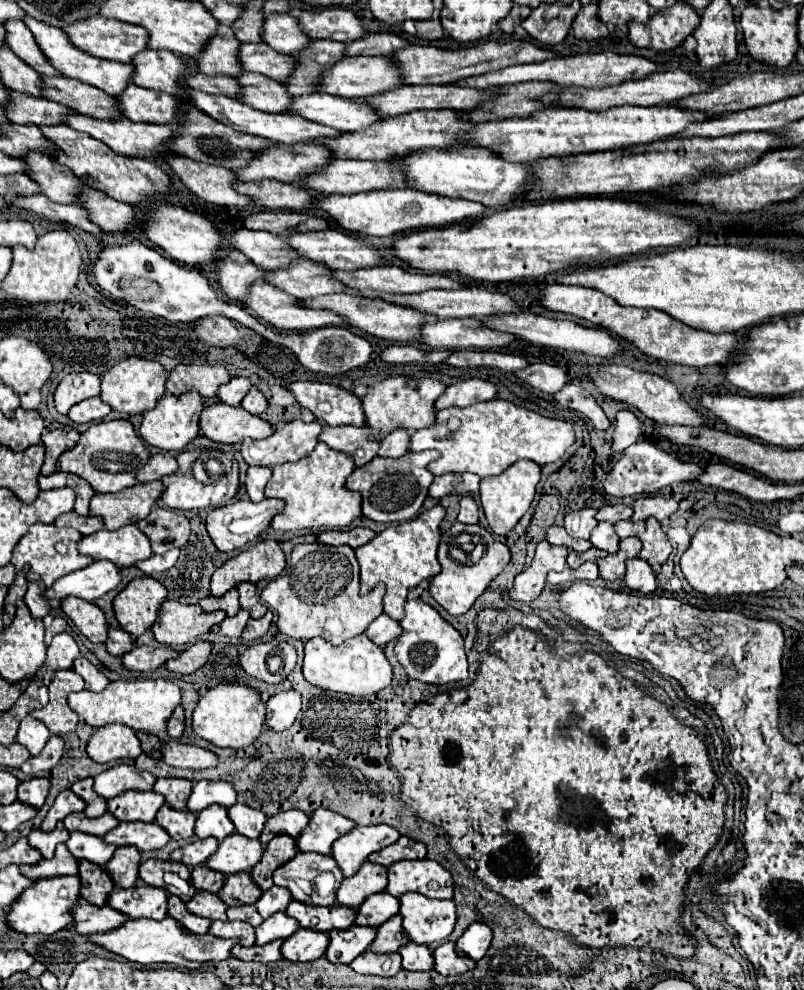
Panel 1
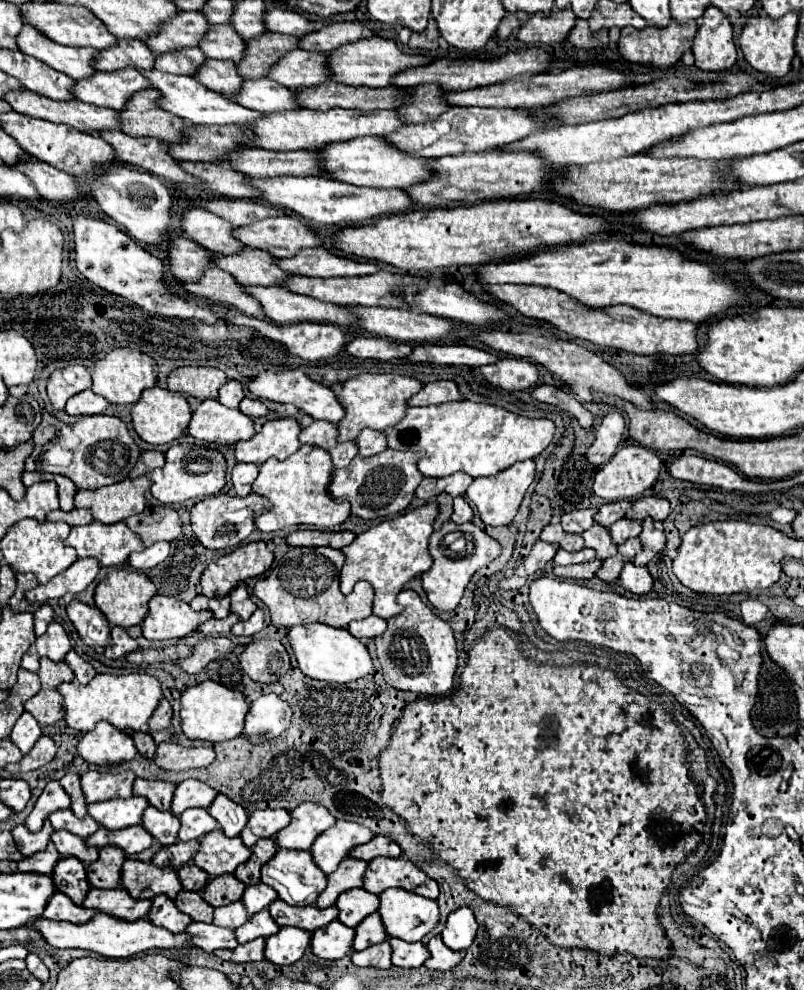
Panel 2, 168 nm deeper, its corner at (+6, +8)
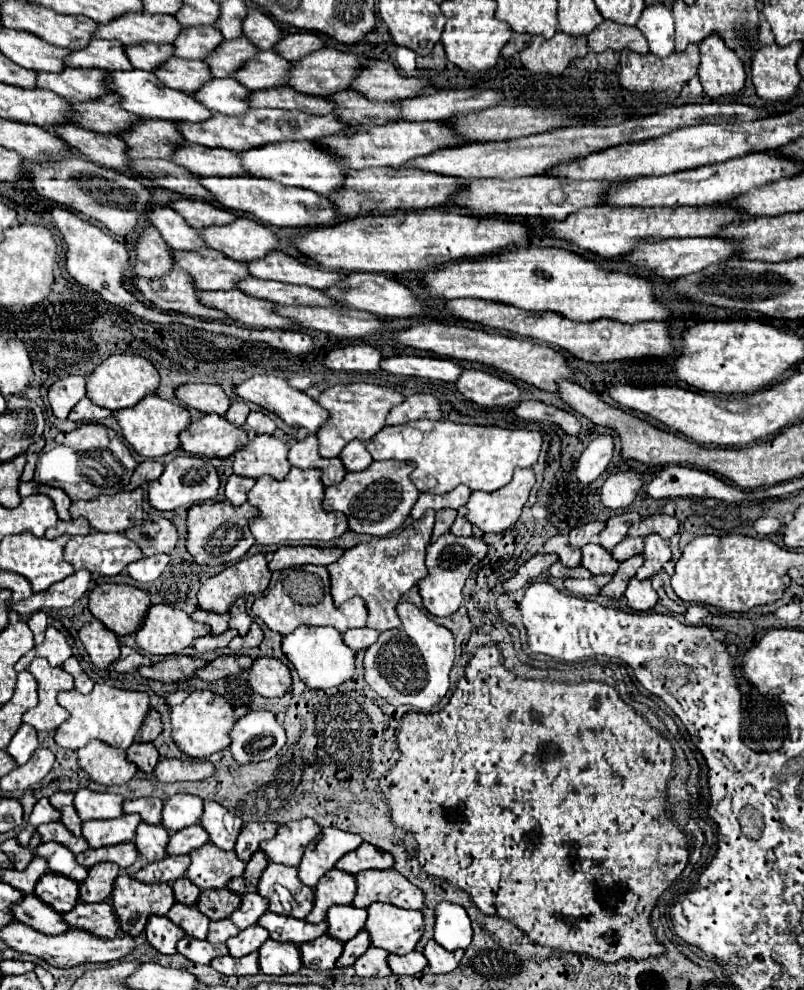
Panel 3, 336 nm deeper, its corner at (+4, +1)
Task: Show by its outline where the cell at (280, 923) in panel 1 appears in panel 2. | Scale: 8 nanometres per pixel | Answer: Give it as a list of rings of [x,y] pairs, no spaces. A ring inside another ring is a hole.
[[[263,909],[261,913],[255,913],[253,917],[249,917],[245,925],[237,927],[237,941],[239,943],[247,943],[247,941],[253,941],[257,937],[271,937],[279,929],[281,927],[273,921],[273,917],[269,915],[269,911]]]

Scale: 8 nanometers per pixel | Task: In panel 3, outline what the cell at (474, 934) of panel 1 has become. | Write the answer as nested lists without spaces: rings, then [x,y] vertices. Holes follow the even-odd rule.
[[[451,902],[437,904],[435,908],[435,930],[433,938],[447,950],[457,950],[457,948],[467,948],[473,938],[471,930],[471,920],[467,912]]]

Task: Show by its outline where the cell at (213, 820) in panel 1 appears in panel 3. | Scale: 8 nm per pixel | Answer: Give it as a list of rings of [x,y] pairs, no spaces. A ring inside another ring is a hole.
[[[195,824],[189,828],[183,828],[175,834],[169,836],[169,844],[167,844],[167,856],[177,856],[177,854],[189,854],[191,850],[203,846],[205,842],[209,842],[207,832]]]

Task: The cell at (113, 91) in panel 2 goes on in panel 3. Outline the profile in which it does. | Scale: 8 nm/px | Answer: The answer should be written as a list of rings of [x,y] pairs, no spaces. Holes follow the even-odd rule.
[[[63,68],[59,76],[41,72],[37,80],[37,88],[47,88],[55,92],[57,96],[63,96],[71,102],[77,100],[95,100],[97,96],[107,94],[109,90],[105,88],[105,70],[95,70],[95,68]]]

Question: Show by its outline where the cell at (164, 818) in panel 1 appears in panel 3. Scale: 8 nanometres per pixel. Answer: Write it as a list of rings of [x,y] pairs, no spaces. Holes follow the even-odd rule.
[[[141,822],[135,832],[135,848],[147,862],[157,862],[165,858],[165,846],[169,842],[169,832],[161,826],[151,826]]]

